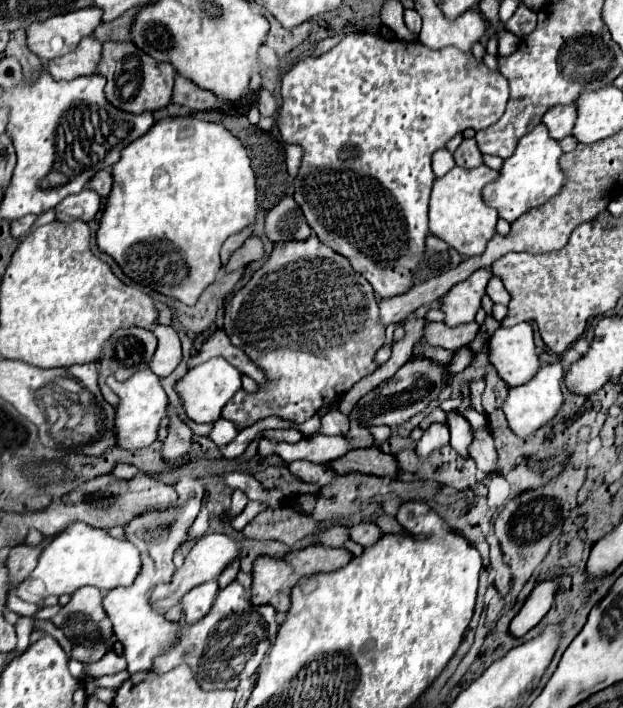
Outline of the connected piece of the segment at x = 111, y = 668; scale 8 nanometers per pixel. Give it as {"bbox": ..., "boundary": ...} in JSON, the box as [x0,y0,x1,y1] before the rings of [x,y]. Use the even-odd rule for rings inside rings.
{"bbox":[89,651,127,677],"boundary":[[[109,651],[93,665],[89,665],[89,675],[91,677],[101,677],[101,675],[115,674],[127,669],[127,662],[123,655],[117,655],[113,651]]]}

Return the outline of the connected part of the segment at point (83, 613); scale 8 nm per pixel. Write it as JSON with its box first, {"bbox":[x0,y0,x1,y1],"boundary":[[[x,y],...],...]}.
{"bbox":[51,587,113,645],"boundary":[[[97,587],[77,589],[69,603],[51,617],[51,623],[77,645],[111,645],[113,629],[109,627],[109,617],[101,607],[101,595],[103,593]]]}

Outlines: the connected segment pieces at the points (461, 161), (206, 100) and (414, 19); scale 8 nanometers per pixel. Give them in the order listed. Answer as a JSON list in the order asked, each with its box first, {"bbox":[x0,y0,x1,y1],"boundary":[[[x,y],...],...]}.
[{"bbox":[455,139,483,167],"boundary":[[[463,139],[463,143],[455,151],[455,163],[461,167],[477,167],[483,163],[483,155],[475,143],[475,139]]]},{"bbox":[171,75,217,111],"boundary":[[[177,75],[171,101],[177,105],[187,105],[193,111],[209,111],[217,103],[217,95],[213,95],[211,91],[197,87],[193,81]]]},{"bbox":[405,9,421,33],"boundary":[[[405,9],[405,25],[415,33],[421,31],[421,17],[415,9]]]}]

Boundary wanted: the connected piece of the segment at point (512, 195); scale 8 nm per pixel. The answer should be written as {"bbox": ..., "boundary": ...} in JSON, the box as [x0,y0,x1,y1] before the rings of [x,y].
{"bbox":[483,123,565,223],"boundary":[[[541,123],[533,131],[529,131],[517,145],[515,153],[503,161],[499,169],[499,177],[483,187],[483,201],[497,209],[499,217],[513,223],[521,215],[525,215],[533,207],[541,207],[553,195],[557,195],[565,183],[565,175],[559,167],[559,157],[563,155],[559,143],[549,137],[547,127]]]}

